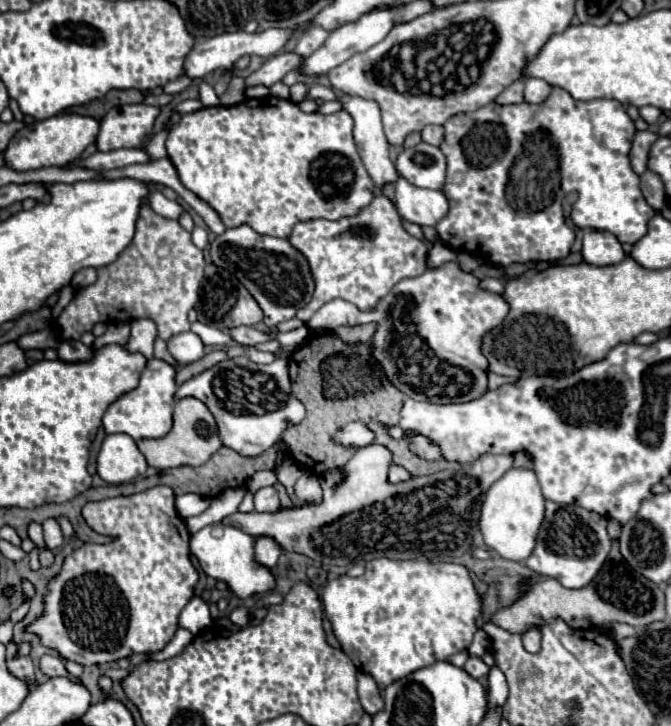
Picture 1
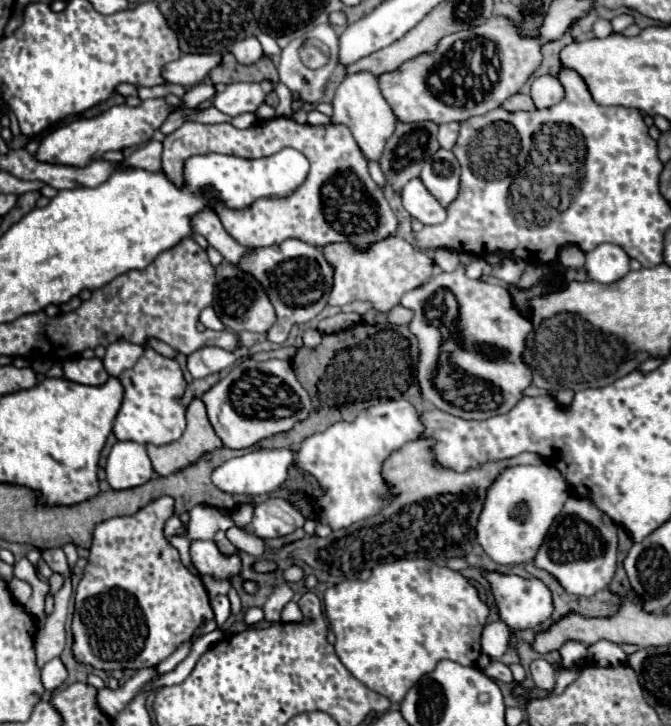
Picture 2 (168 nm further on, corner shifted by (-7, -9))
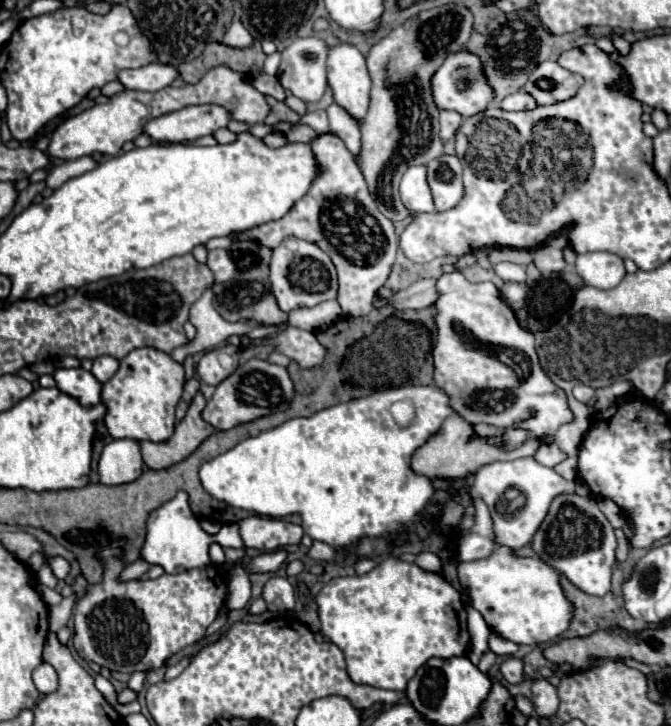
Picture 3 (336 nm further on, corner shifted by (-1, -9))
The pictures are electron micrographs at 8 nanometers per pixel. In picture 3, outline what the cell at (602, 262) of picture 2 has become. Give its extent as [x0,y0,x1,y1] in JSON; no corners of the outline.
[576,252,626,288]

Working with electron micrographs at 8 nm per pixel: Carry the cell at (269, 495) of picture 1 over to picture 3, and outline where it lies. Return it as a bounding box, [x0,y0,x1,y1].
[240,514,304,552]

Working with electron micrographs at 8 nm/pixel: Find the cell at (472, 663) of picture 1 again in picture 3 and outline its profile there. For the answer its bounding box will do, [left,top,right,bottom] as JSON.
[500,658,522,684]

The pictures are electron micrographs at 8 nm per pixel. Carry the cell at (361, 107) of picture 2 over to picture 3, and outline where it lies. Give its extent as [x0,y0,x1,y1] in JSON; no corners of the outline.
[328,44,370,122]

